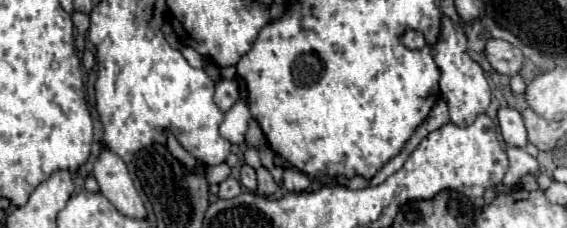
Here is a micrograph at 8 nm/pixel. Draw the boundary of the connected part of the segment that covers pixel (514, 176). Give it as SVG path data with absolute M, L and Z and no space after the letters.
M508 146L506 154L510 160L510 168L500 184L508 190L514 190L522 176L538 172L538 162L536 162L536 158L532 158L530 154L526 154L522 148L516 148L516 146Z

